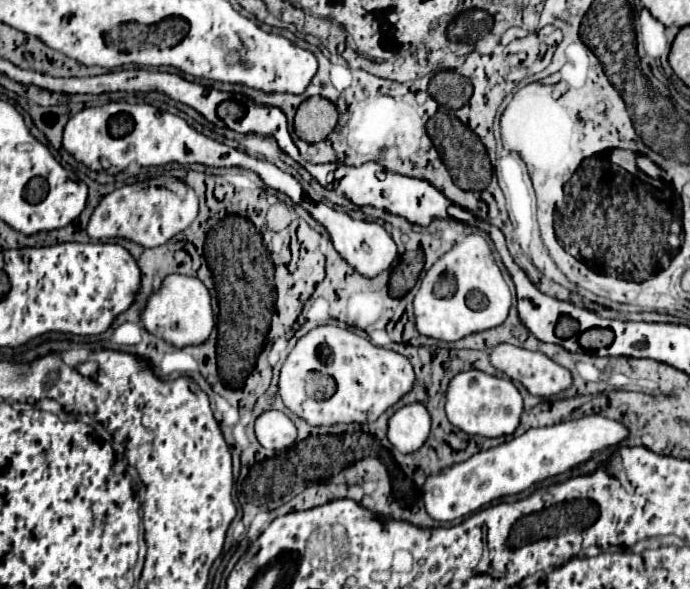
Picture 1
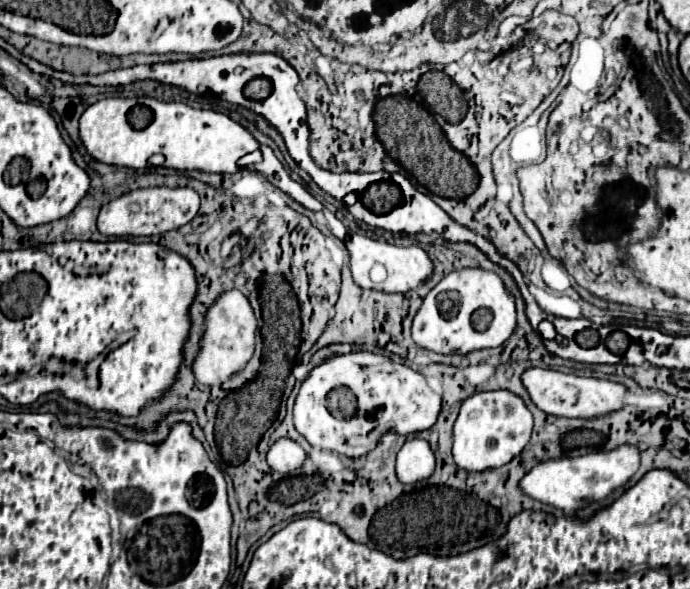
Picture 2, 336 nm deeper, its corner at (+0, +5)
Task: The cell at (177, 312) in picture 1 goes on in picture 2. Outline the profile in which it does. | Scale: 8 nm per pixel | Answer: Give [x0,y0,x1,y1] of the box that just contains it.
[193,290,259,386]

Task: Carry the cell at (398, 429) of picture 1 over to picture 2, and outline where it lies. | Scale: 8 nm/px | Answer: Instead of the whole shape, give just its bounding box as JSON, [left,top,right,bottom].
[397,438,435,484]

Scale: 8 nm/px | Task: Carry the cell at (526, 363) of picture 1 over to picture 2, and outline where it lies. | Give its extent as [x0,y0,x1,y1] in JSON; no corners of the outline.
[523,368,627,418]

